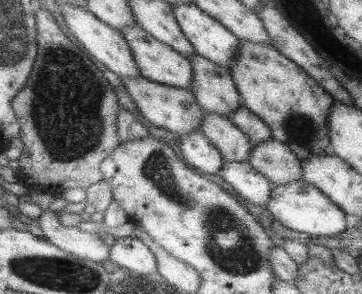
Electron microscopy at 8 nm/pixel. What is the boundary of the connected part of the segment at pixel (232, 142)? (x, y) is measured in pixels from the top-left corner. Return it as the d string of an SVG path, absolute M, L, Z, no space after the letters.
M203 110L198 130L226 161L246 162L253 143L228 117Z

